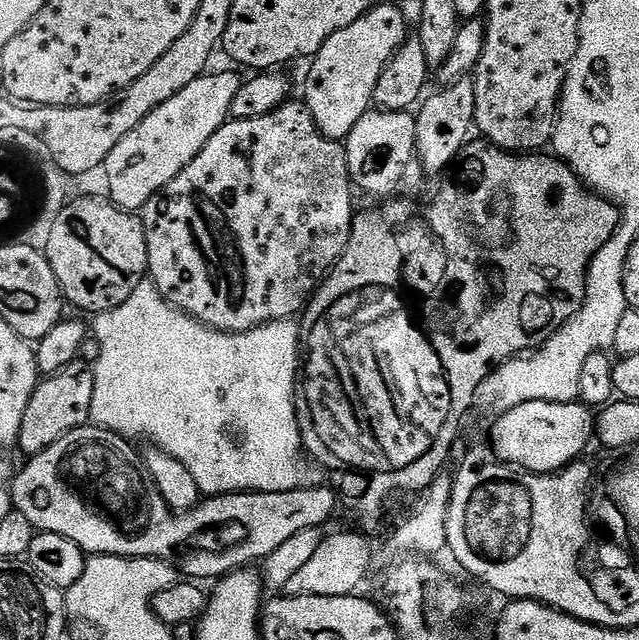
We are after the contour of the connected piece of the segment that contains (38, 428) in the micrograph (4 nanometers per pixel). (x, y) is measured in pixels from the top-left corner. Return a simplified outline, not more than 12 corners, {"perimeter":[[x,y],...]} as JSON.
{"perimeter":[[73,362],[43,377],[17,449],[44,452],[91,421],[94,372]]}

